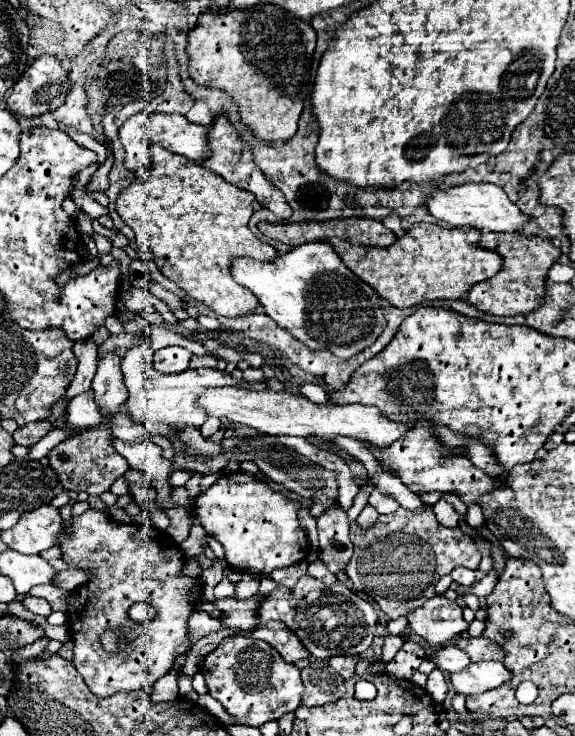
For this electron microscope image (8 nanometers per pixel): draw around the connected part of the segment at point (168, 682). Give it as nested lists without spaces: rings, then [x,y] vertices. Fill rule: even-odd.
[[[186,655],[179,656],[171,672],[165,674],[163,678],[159,678],[159,682],[153,686],[151,702],[165,702],[165,700],[177,698],[177,673],[185,659]]]

